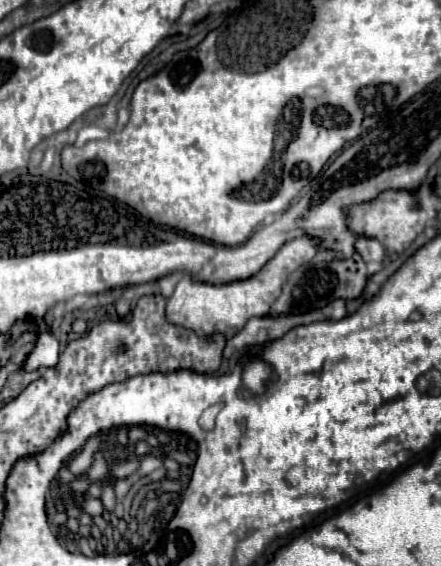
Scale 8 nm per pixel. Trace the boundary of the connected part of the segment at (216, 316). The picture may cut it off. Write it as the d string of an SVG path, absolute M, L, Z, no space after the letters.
M308 236L294 238L294 240L286 242L280 248L280 252L256 276L252 276L248 280L224 284L224 286L192 282L190 276L184 274L184 278L176 284L174 296L170 296L170 300L166 304L166 320L170 324L190 328L206 340L214 334L222 334L230 340L230 336L234 336L234 332L242 330L242 324L246 324L246 320L250 320L250 316L268 314L272 302L280 296L282 286L288 280L290 272L294 272L294 268L300 268L302 264L306 264L318 252L318 246L320 246L320 242L316 238L308 238Z

